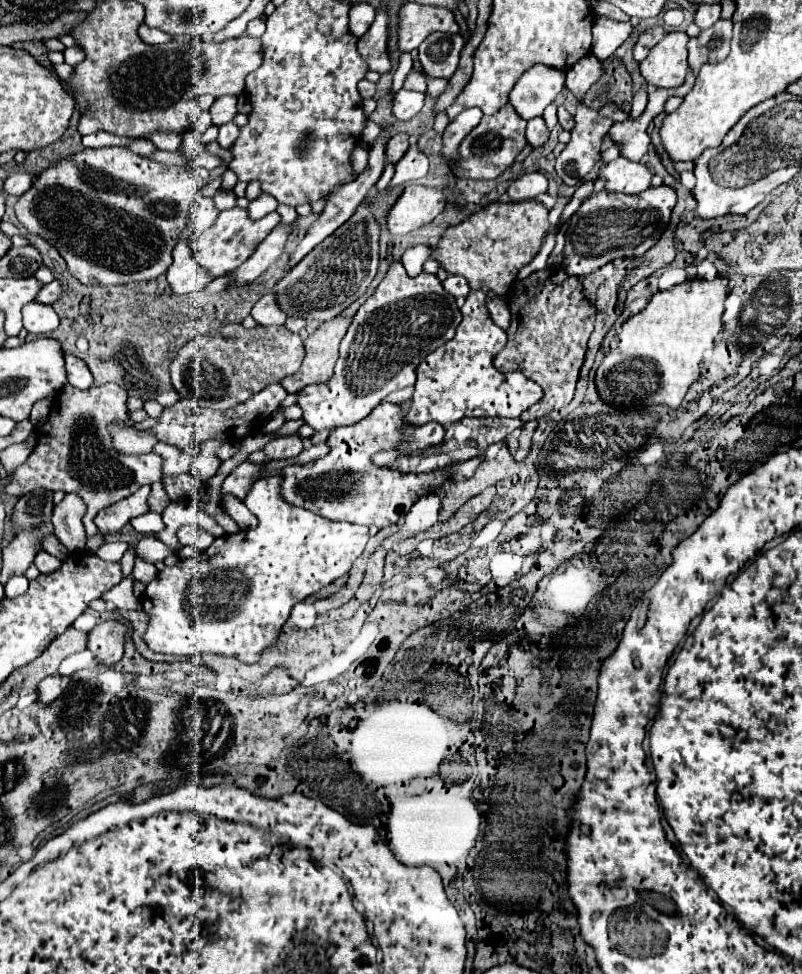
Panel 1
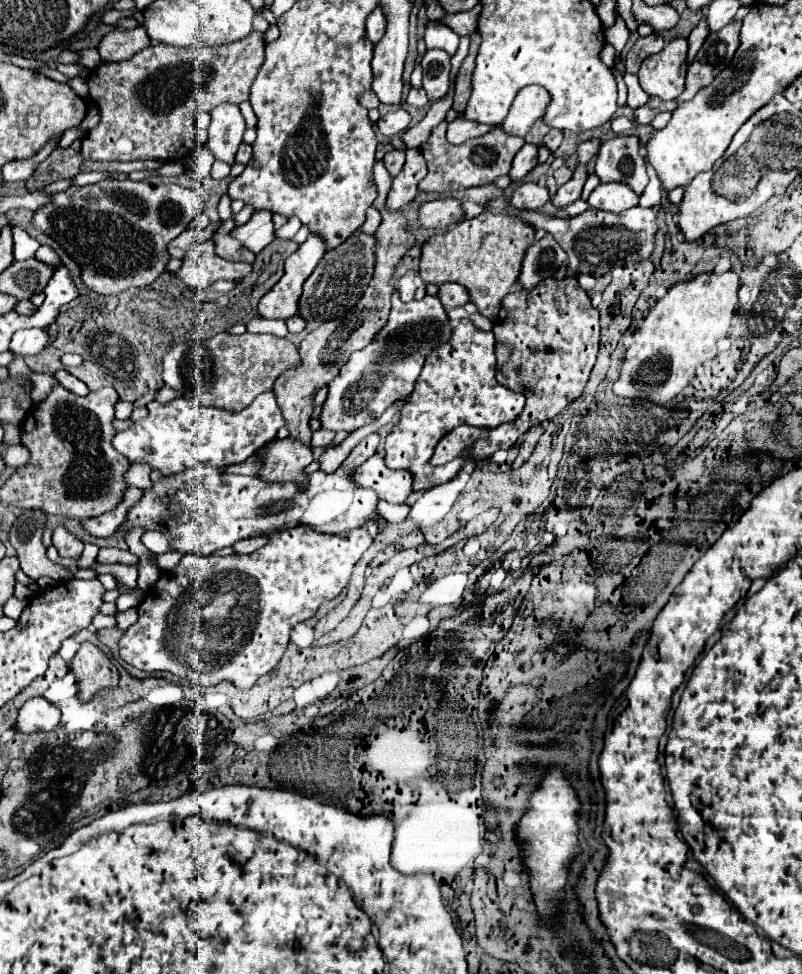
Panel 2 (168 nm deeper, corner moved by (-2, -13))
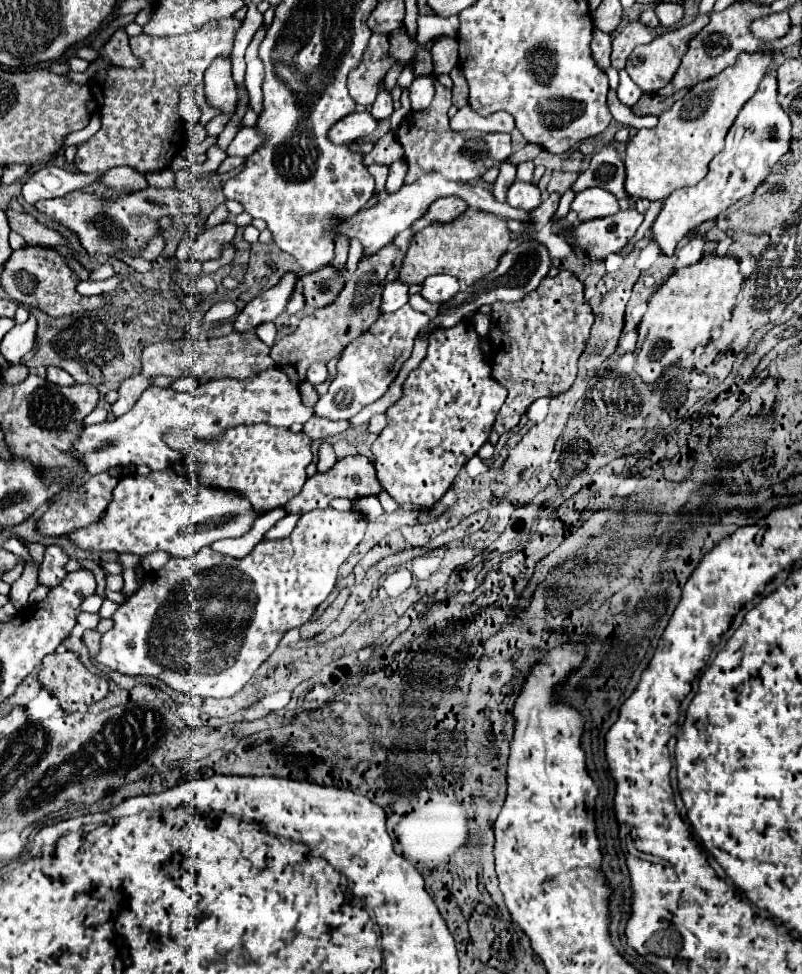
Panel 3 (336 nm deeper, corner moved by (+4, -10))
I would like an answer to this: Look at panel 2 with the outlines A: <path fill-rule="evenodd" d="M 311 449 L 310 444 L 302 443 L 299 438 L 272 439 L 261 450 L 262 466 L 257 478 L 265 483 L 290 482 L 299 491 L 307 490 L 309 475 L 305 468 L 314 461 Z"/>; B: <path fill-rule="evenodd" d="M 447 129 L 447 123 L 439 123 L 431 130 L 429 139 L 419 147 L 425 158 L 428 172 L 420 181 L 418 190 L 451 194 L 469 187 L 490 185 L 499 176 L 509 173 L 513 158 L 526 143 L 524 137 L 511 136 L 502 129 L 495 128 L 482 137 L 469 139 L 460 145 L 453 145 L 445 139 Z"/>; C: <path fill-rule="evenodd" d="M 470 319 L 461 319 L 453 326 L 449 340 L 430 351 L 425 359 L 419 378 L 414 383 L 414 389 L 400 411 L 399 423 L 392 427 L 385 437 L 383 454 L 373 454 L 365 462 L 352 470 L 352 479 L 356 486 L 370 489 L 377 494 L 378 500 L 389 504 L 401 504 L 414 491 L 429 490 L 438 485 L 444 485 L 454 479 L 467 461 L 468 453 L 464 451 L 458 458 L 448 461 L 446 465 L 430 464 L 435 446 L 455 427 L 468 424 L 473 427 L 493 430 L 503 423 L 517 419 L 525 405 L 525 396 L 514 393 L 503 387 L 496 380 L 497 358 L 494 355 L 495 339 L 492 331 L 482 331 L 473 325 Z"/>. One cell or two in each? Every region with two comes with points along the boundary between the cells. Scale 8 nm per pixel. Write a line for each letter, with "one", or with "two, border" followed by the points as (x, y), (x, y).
A: one
B: one
C: two, border (383, 454), (387, 466), (408, 472), (412, 478), (412, 491)

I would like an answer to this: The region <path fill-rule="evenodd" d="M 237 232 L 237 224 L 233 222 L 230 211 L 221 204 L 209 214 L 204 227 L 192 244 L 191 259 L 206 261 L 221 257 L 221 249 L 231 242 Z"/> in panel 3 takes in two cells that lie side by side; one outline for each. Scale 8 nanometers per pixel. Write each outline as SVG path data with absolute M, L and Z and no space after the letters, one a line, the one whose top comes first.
M221 204L209 214L209 217L207 217L207 221L204 223L205 228L211 228L215 227L219 224L222 224L222 222L228 222L228 220L231 218L230 211L226 208L224 204Z
M232 217L228 222L222 222L215 227L203 227L193 240L191 259L195 261L218 259L221 257L221 249L233 240L236 232L237 224L233 222Z

